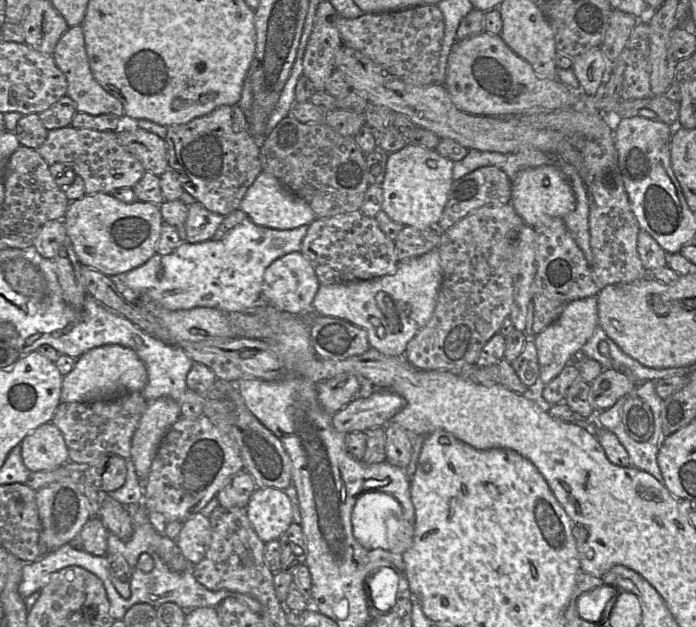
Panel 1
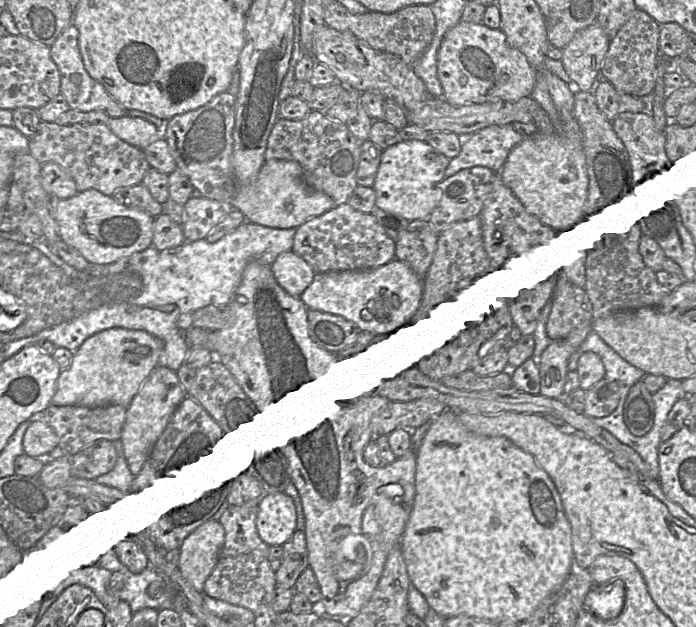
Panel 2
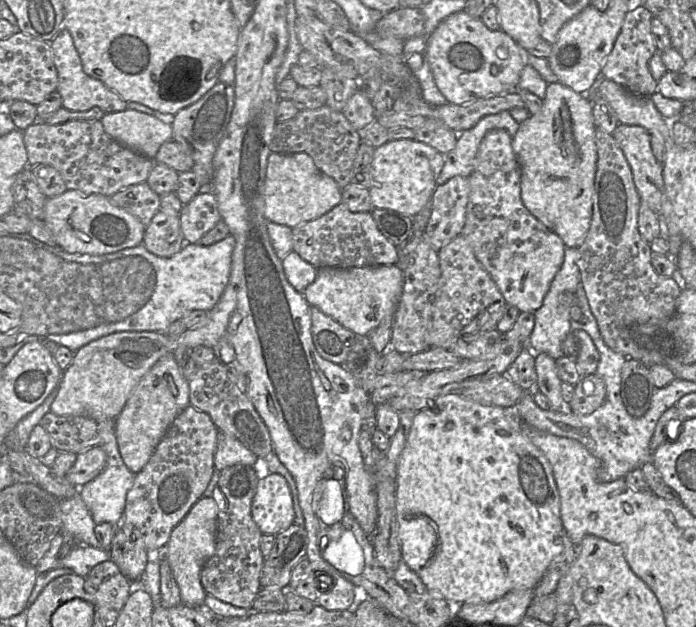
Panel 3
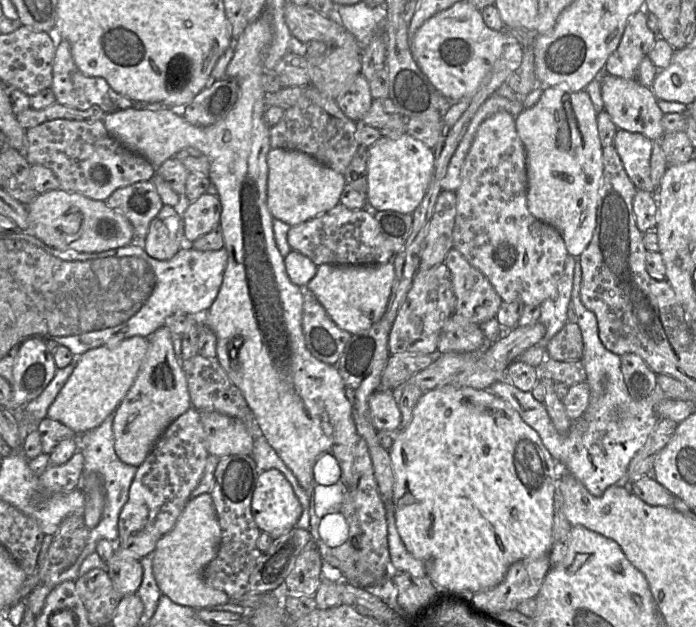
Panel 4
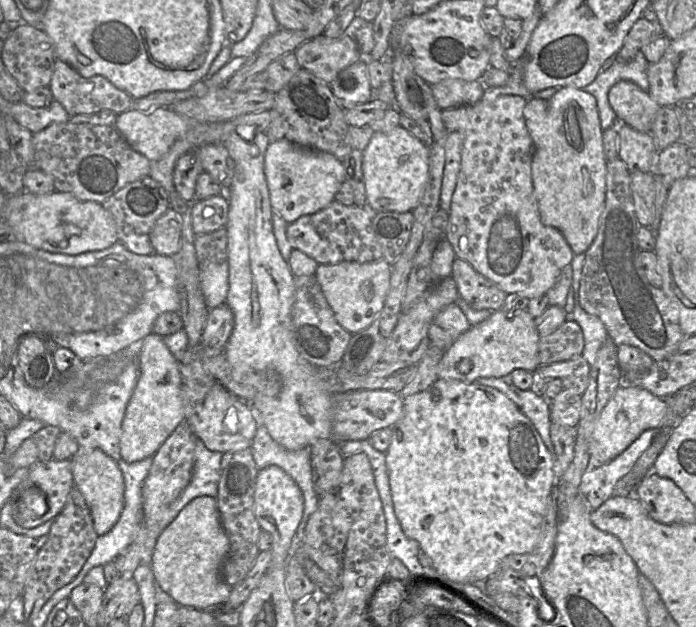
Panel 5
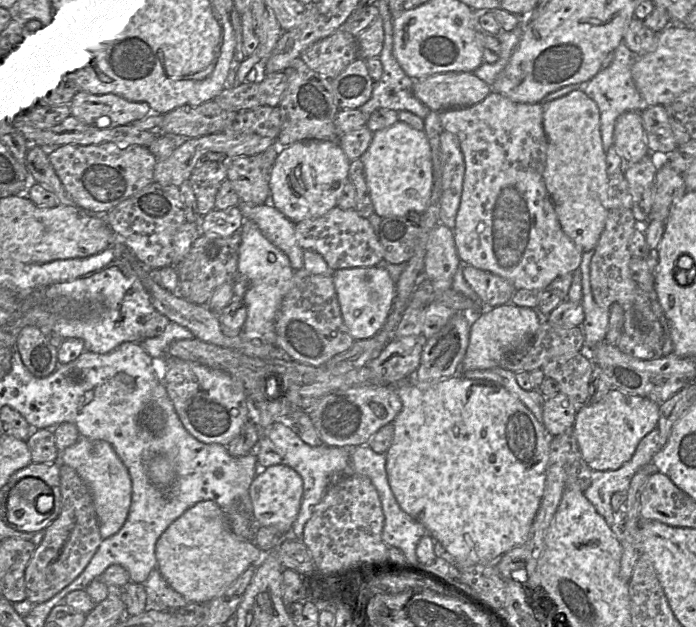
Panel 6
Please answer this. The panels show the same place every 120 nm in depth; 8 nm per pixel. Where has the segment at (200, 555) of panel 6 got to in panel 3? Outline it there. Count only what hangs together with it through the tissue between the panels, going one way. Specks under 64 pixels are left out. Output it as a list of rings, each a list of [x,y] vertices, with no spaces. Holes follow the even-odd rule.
[[[201,497],[173,529],[169,541],[162,551],[180,589],[182,604],[191,607],[204,605],[207,593],[201,583],[201,570],[215,554],[217,528],[218,507],[215,500],[212,497]]]

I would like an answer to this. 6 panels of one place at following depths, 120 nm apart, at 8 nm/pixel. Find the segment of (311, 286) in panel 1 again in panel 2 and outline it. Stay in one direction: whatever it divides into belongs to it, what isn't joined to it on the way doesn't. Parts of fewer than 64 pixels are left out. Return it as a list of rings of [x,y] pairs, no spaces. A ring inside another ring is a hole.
[[[293,251],[280,254],[271,268],[277,283],[285,292],[300,300],[316,275],[310,264]]]

